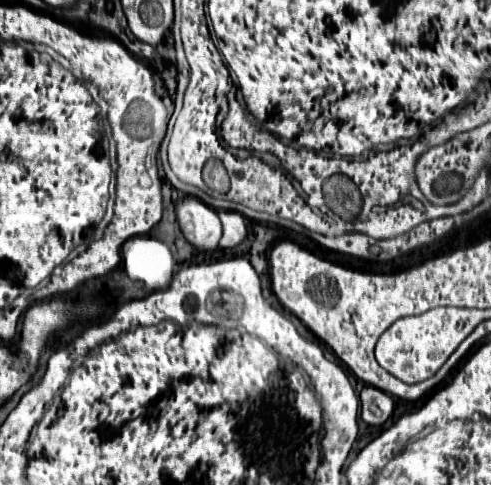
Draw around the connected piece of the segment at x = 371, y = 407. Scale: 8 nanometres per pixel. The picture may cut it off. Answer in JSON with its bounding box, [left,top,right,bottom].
[359,387,393,425]

